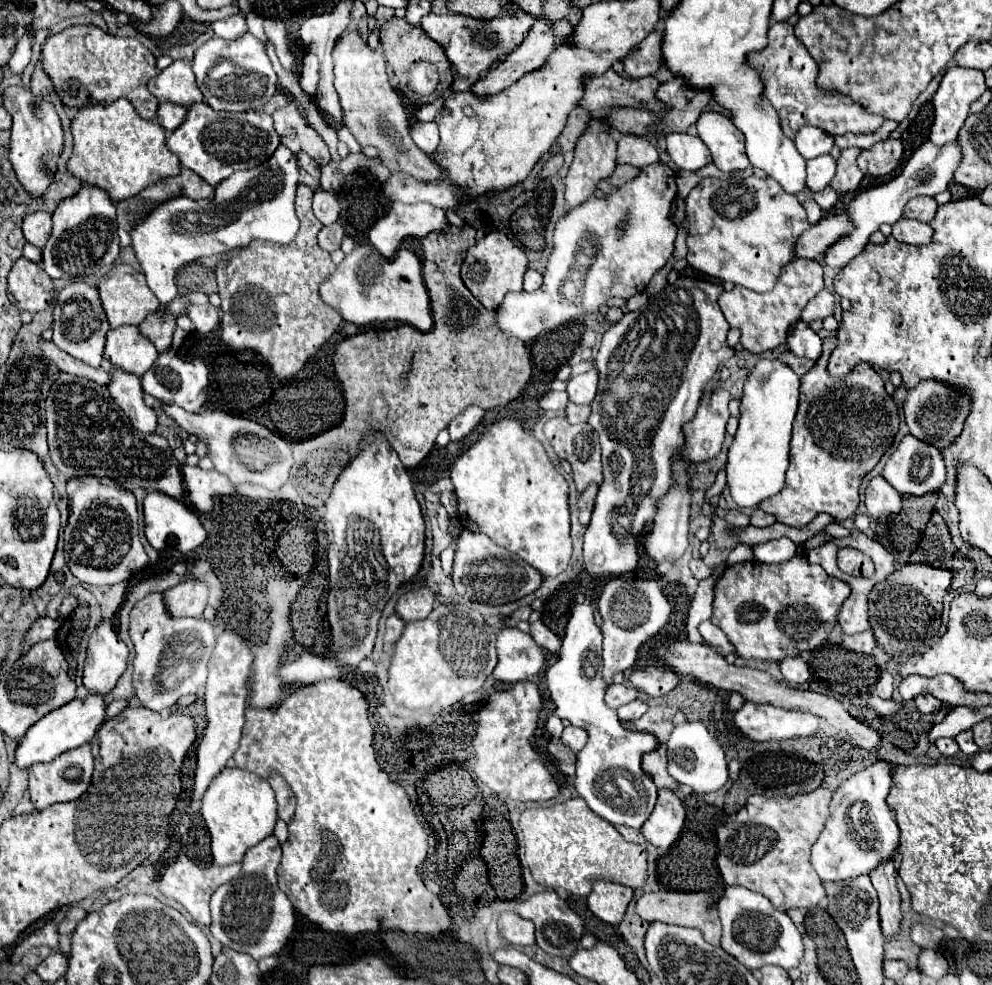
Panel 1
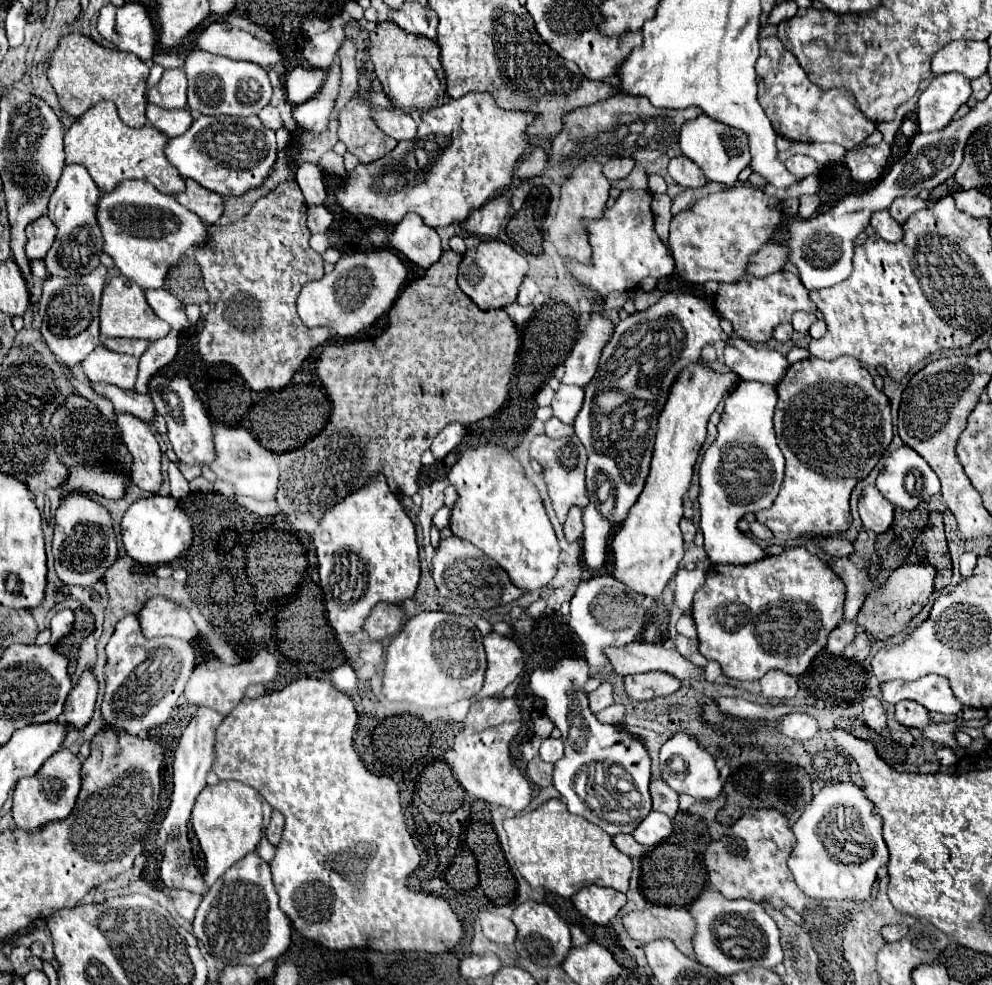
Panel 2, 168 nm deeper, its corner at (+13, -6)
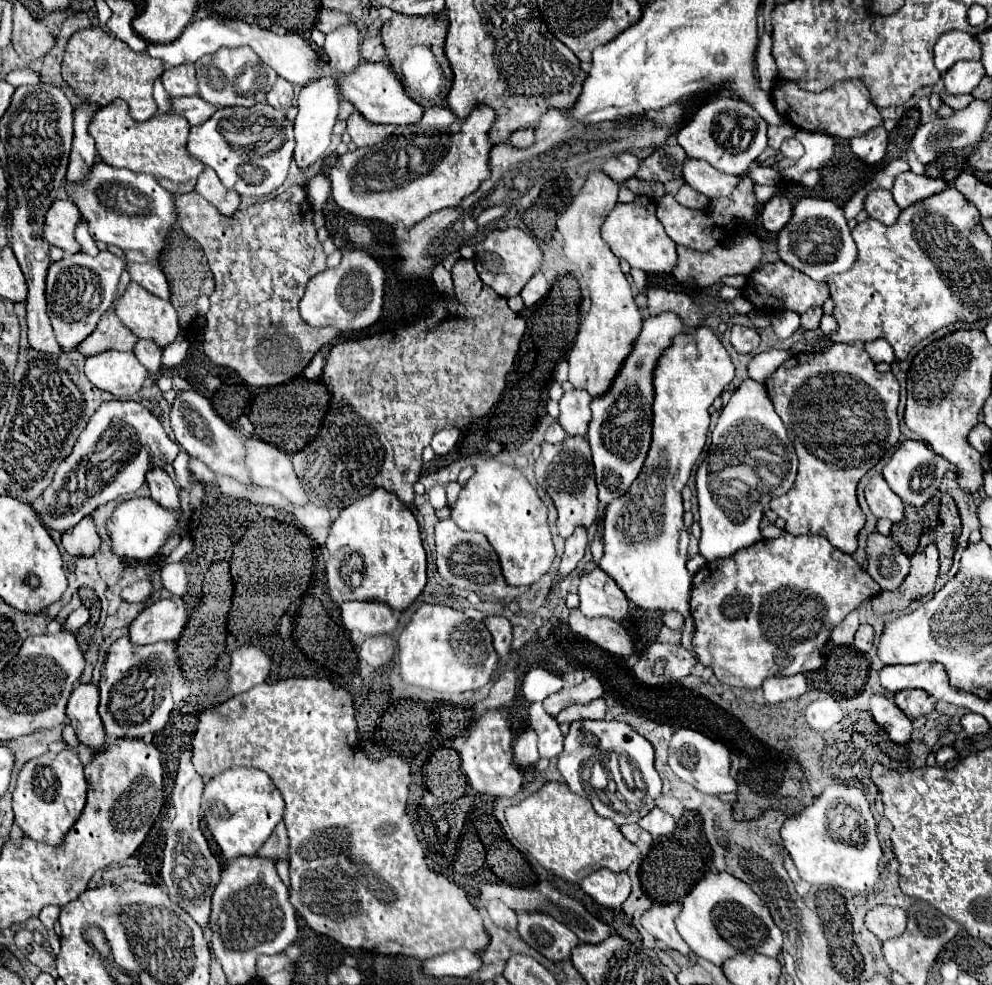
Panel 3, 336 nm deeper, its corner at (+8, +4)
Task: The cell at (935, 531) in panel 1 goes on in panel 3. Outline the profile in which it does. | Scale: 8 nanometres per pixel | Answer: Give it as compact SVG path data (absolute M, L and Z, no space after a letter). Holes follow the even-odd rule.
M949 494L941 496L941 510L939 510L939 524L921 536L921 548L935 544L939 548L939 558L941 558L941 570L939 574L945 576L951 568L957 538L961 534L961 520L957 506Z

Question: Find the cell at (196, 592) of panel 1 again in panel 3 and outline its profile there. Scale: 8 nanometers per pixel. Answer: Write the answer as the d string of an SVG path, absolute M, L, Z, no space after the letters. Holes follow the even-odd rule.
M161 598L147 606L131 624L129 636L133 644L153 644L159 640L177 640L177 632L183 632L187 624L187 612L181 598Z

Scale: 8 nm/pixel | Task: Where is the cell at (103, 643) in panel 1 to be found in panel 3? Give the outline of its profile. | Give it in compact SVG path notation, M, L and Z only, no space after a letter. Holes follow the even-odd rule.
M77 684L67 702L67 716L77 732L81 744L87 744L93 752L105 746L105 730L97 714L99 690L95 684Z

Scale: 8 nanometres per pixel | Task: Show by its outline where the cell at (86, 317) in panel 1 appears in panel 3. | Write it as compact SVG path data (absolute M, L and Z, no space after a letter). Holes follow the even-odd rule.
M109 250L99 252L99 256L95 258L79 252L79 254L73 254L71 258L63 258L49 266L47 314L51 318L55 338L63 350L75 350L95 330L103 312L107 312L113 306L121 270L123 270L123 262L117 256L113 256ZM85 280L87 280L87 288L85 288Z

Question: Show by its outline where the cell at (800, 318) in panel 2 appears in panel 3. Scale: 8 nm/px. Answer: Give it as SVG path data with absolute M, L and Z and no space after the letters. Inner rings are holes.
M813 308L813 310L807 310L805 314L801 314L801 326L807 328L807 330L815 330L819 328L819 320L821 320L821 308Z

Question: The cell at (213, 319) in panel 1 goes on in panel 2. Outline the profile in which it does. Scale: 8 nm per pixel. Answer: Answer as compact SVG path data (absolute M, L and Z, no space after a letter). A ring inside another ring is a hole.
M144 290L146 302L152 306L158 318L166 320L174 330L186 330L190 326L186 314L184 314L184 304L172 296L168 290Z

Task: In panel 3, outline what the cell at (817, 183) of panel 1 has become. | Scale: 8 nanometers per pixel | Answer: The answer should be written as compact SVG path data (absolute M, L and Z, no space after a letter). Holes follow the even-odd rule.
M791 138L791 140L785 140L783 144L781 144L781 154L785 156L785 158L793 158L793 160L797 160L797 158L801 158L803 156L803 144L797 140L797 138Z

